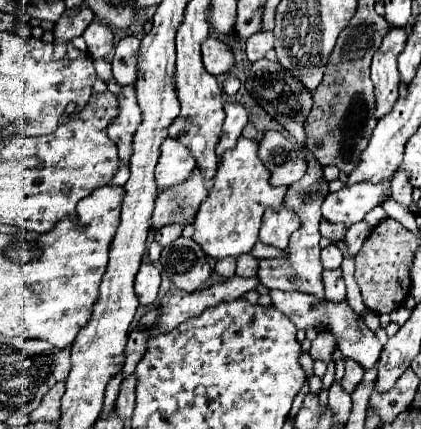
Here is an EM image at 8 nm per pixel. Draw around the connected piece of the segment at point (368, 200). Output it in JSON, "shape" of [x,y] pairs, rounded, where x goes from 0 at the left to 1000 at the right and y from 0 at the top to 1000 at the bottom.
{"shape":[[[860,422],[822,441],[808,441],[803,450],[784,450],[765,473],[765,483],[784,487],[770,487],[765,501],[770,510],[784,510],[784,520],[822,520],[827,529],[850,515],[865,515],[865,501],[884,492],[893,478],[903,478],[907,450],[922,431],[926,422],[907,422],[898,431]]]}

